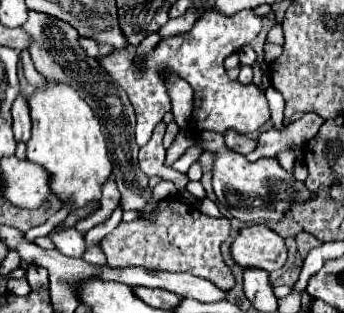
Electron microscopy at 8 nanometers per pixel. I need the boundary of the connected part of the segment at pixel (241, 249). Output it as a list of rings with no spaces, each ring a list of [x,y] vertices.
[[[265,224],[245,226],[231,242],[231,258],[241,268],[279,270],[287,260],[285,240]]]

